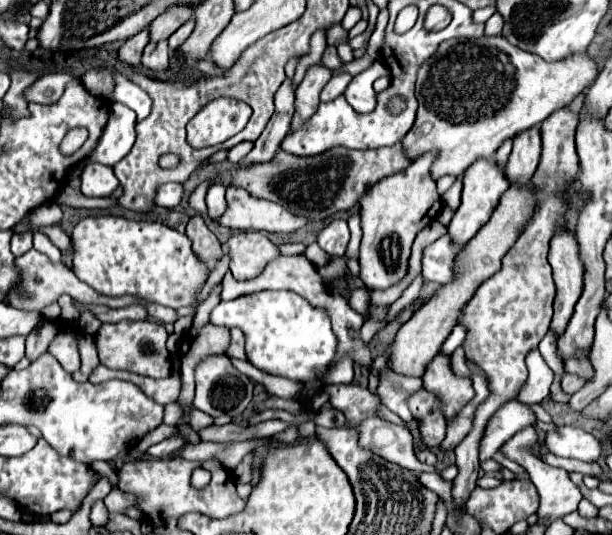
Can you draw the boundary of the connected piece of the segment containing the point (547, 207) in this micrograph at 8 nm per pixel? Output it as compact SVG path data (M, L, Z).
M571 108L555 110L545 122L541 124L541 138L543 138L543 154L539 168L533 176L535 186L541 188L541 204L539 212L527 224L527 228L519 234L513 248L503 258L503 268L485 280L471 302L465 306L461 324L467 326L469 334L463 342L467 358L475 360L487 374L489 380L489 396L483 404L477 406L473 416L473 428L463 438L463 442L455 448L459 474L453 480L453 498L461 510L461 502L471 490L477 486L477 468L479 468L479 446L491 416L507 402L517 400L523 384L527 382L527 368L525 368L525 354L541 342L545 332L549 330L551 316L553 316L553 298L555 298L555 284L551 276L551 266L547 262L549 252L549 238L553 236L555 224L561 220L565 212L565 198L563 192L571 182L577 180L579 170L579 156L575 150L575 128L579 124L579 114Z

